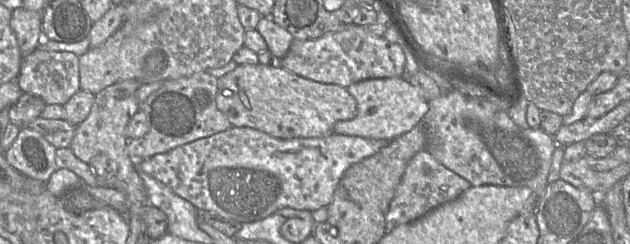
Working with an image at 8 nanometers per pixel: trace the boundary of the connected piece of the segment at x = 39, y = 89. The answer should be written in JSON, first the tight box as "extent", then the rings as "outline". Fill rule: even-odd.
{"extent":[17,48,80,105],"outline":[[[40,48],[22,58],[17,83],[23,93],[39,96],[46,104],[65,105],[80,88],[79,56],[68,51]]]}

